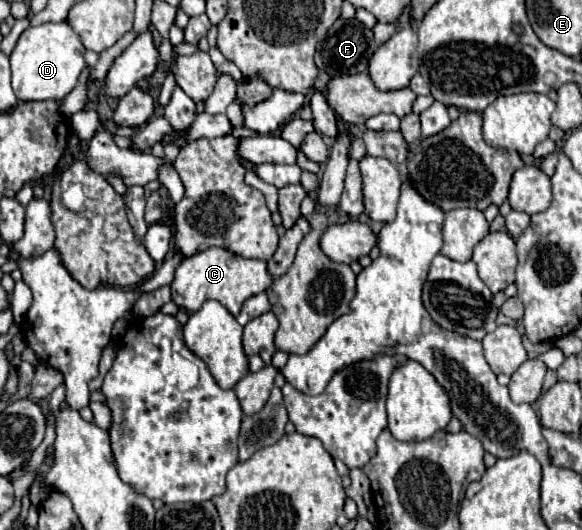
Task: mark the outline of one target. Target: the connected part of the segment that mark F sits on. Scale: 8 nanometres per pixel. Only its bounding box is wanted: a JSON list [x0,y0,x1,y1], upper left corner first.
[315,18,377,76]

